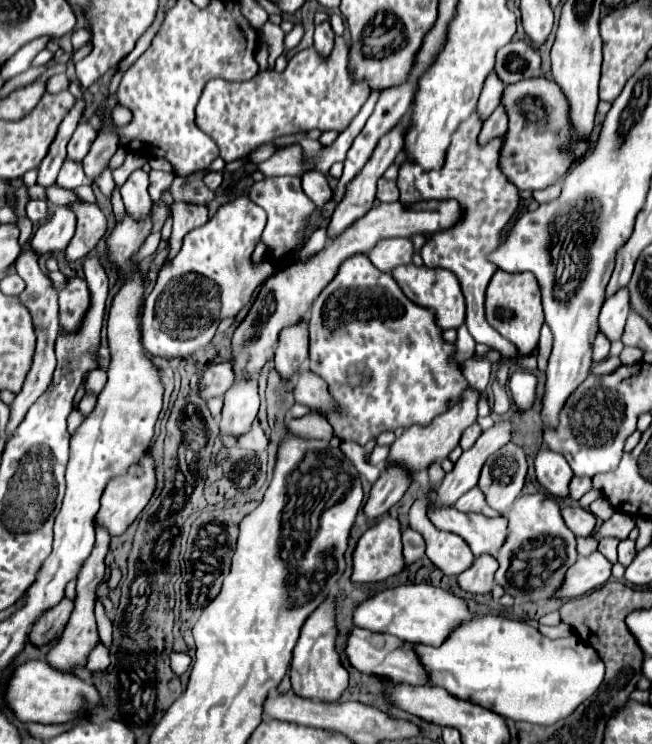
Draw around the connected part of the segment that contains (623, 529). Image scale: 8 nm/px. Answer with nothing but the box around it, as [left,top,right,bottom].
[594,512,636,540]

